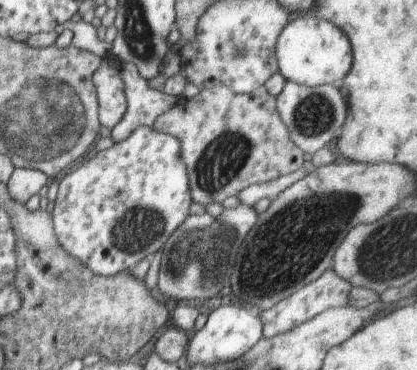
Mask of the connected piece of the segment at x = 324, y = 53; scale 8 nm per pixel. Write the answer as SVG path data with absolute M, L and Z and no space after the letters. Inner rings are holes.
M298 16L281 31L275 52L278 73L286 82L296 82L301 86L316 87L324 84L336 85L338 88L351 68L351 44L345 32L325 18L315 16Z

